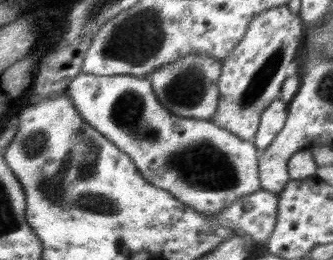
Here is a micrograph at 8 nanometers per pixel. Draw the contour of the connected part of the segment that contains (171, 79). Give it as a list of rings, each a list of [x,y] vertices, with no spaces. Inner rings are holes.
[[[192,53],[173,63],[154,69],[148,78],[157,99],[171,113],[193,119],[211,119],[219,101],[217,80],[222,72],[223,61],[217,61],[210,53]]]

